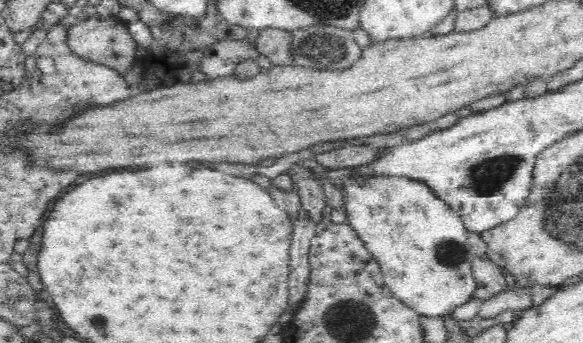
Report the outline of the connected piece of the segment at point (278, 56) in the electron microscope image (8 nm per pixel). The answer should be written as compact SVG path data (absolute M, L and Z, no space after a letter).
M265 27L259 30L255 43L258 54L266 56L274 66L290 66L290 32L280 27Z

